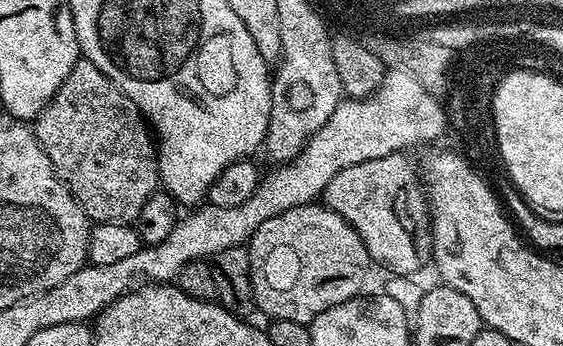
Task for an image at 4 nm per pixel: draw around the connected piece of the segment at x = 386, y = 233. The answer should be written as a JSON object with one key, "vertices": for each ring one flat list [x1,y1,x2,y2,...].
{"vertices":[[398,153,381,157,379,160,362,161,360,164,351,165,347,169,341,169,329,181,329,185,324,189,321,196,322,202,326,206,333,208,365,241,365,249,371,254,371,263,380,263,383,267,388,267,391,273,399,277,414,276,414,271,422,265,423,259,419,256,419,251,415,248,415,239,411,236,411,231,415,235,424,234,429,223,429,208,425,202,425,191,422,186,417,185,417,167,414,167,407,155]]}

